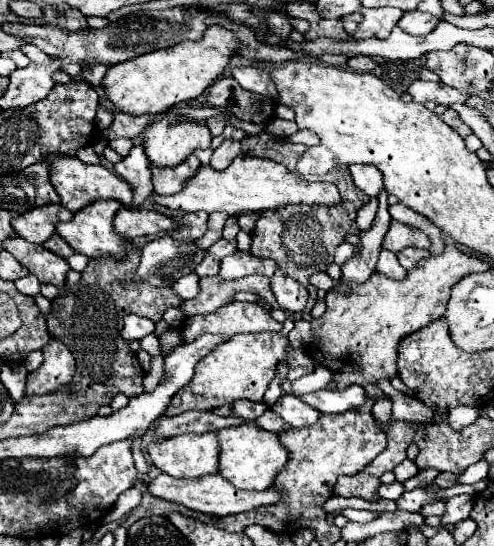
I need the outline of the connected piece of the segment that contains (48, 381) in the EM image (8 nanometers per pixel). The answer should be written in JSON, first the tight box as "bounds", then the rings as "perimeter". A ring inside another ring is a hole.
{"bounds":[27,339,75,395],"perimeter":[[[51,339],[43,347],[43,357],[41,367],[27,377],[27,395],[47,395],[69,385],[73,377],[75,359],[59,339]]]}

